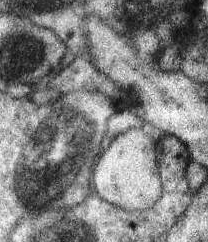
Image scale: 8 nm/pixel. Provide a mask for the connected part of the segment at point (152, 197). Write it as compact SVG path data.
M131 129L117 137L111 147L103 153L97 171L95 187L103 200L128 211L149 211L153 209L164 192L161 165L157 159L157 141L149 137L147 131Z

